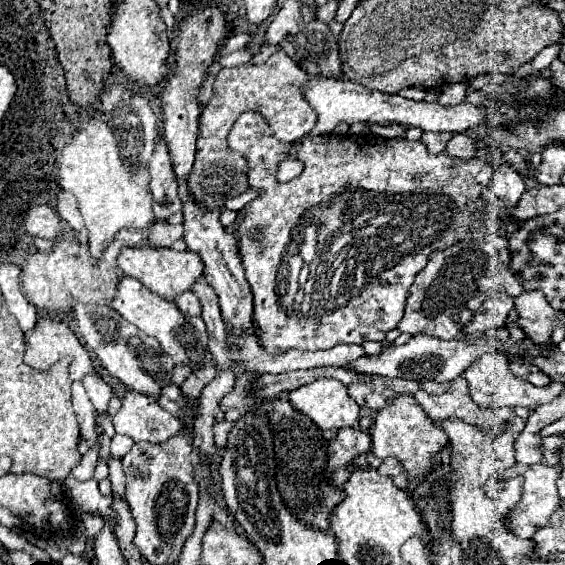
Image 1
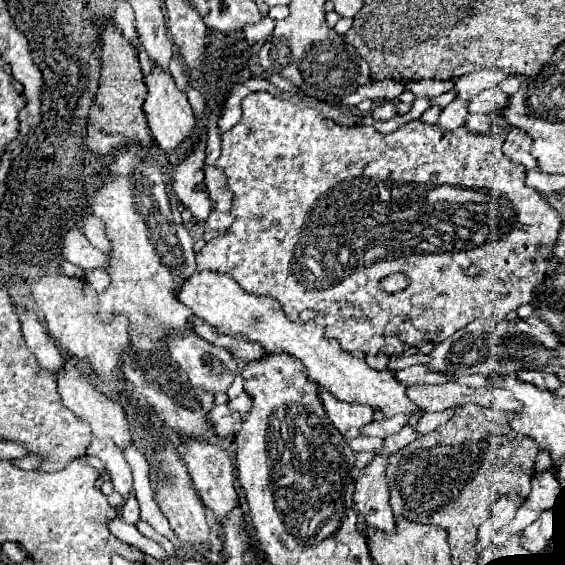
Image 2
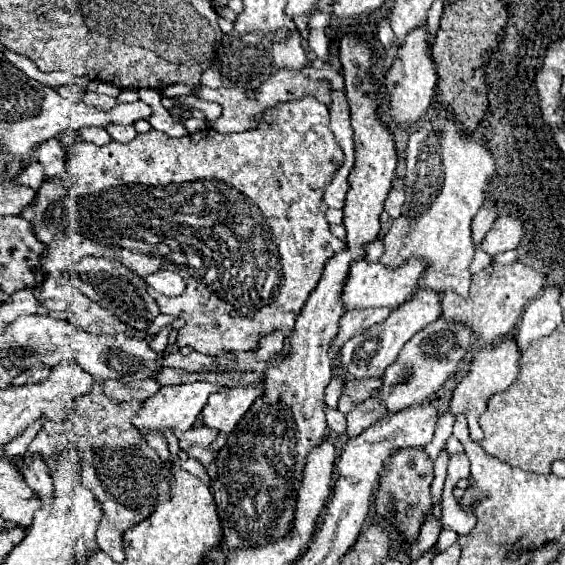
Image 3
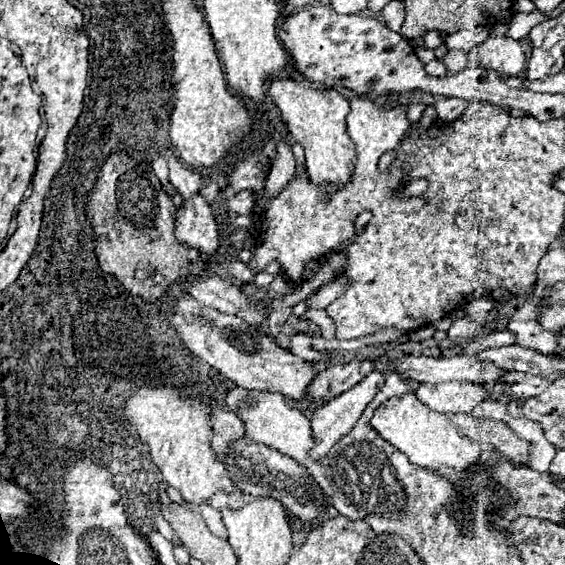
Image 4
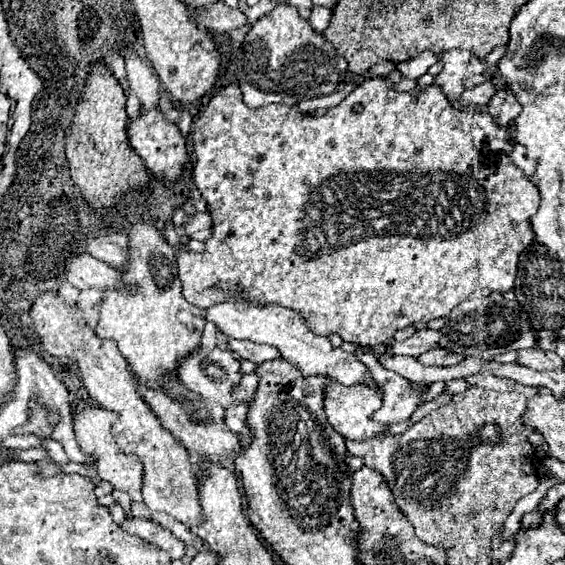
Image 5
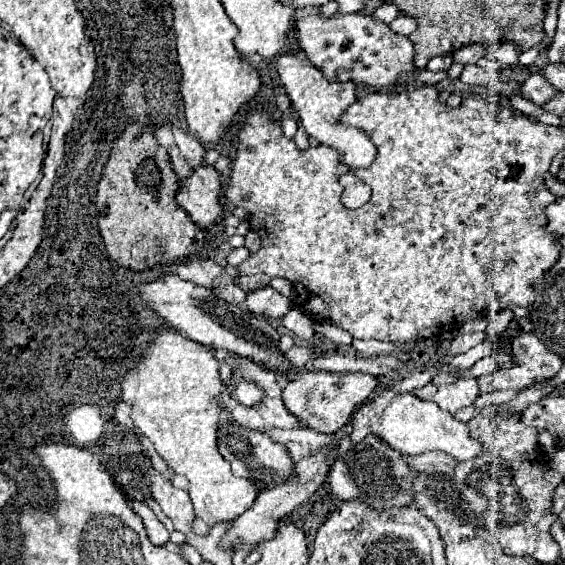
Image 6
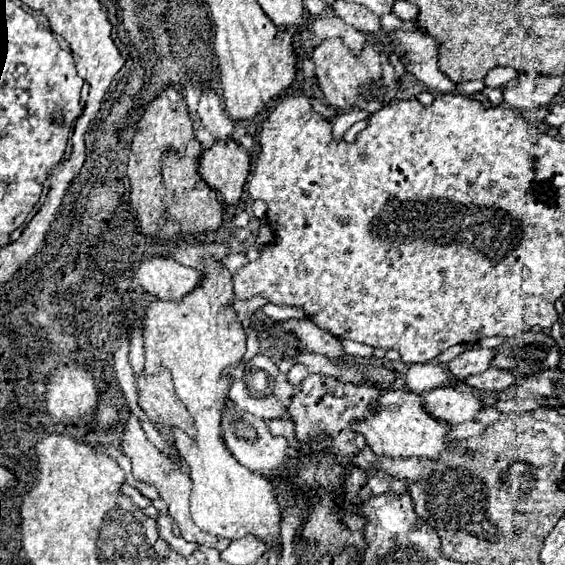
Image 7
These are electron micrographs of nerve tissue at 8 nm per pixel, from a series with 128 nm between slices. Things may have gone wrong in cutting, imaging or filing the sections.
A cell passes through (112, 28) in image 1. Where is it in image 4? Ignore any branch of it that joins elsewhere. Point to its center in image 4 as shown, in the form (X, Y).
(196, 227)

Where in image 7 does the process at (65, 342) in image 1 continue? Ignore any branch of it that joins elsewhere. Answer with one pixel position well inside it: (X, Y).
(149, 466)

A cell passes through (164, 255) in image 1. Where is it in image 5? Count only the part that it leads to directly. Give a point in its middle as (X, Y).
(274, 326)

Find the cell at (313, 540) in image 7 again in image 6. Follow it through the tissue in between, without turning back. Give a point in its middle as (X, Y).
(323, 402)

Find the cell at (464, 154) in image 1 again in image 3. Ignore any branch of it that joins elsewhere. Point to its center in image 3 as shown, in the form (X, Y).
(97, 137)

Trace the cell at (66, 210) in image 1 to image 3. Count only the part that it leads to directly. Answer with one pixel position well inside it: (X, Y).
(480, 225)

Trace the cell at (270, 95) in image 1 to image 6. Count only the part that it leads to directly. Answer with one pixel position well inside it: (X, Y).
(441, 63)

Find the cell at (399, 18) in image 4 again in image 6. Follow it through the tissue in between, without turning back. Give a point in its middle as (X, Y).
(403, 26)

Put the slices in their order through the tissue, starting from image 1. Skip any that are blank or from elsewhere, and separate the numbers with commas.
1, 3, 2, 5, 7, 6, 4

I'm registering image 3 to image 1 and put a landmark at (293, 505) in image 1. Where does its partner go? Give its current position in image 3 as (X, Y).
(271, 505)

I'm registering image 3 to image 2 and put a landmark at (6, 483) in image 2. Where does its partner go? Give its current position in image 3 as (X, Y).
(558, 483)

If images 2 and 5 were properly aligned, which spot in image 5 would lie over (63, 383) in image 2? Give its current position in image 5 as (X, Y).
(54, 389)

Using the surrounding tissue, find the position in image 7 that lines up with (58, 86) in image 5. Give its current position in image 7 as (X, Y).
(122, 73)

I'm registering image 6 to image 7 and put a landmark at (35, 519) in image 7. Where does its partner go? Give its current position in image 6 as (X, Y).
(18, 531)

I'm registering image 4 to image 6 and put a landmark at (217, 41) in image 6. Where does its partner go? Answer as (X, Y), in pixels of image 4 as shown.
(196, 45)

